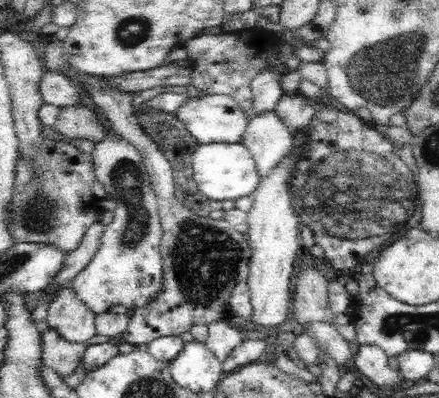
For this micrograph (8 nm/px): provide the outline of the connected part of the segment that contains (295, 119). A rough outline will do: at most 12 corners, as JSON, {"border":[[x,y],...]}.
{"border":[[284,95],[275,108],[296,137],[316,118],[316,105],[342,109],[330,97]]}

